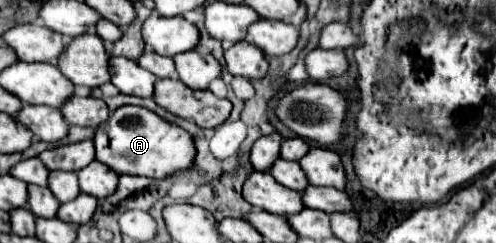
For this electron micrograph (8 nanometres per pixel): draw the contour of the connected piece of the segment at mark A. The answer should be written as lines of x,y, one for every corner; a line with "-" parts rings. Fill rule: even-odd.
123,105
113,111
109,119
95,129
93,143
97,149
97,161
109,165
121,175
129,173
151,179
167,179
177,171
187,171
195,167
197,149
193,137
179,125
161,119
157,113
145,107

